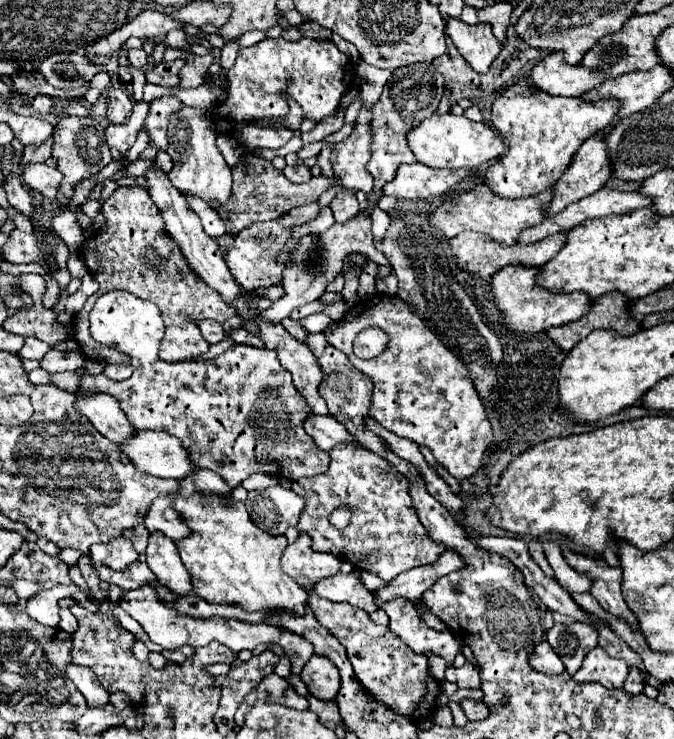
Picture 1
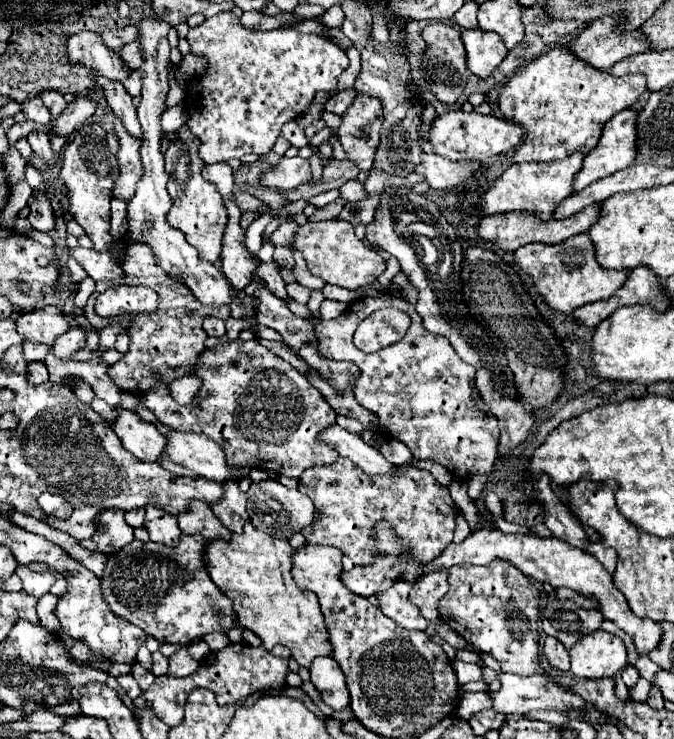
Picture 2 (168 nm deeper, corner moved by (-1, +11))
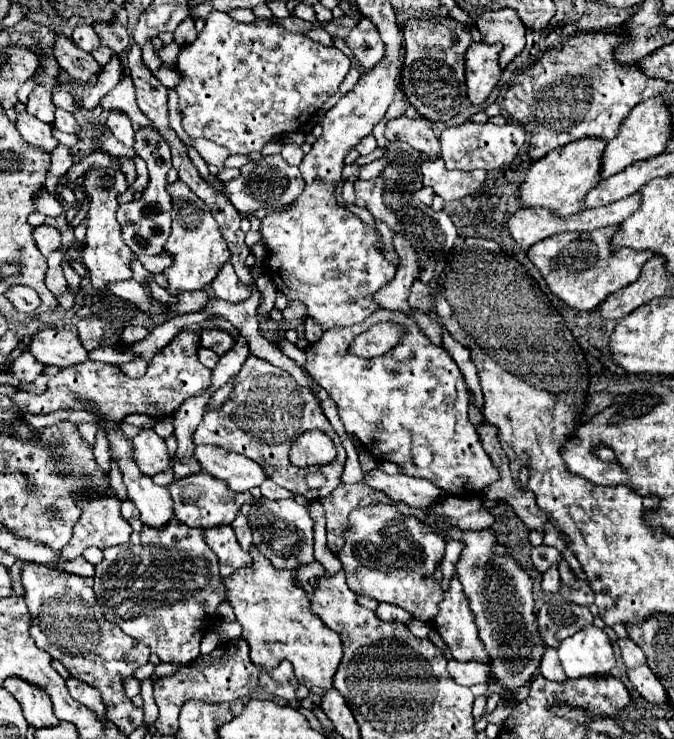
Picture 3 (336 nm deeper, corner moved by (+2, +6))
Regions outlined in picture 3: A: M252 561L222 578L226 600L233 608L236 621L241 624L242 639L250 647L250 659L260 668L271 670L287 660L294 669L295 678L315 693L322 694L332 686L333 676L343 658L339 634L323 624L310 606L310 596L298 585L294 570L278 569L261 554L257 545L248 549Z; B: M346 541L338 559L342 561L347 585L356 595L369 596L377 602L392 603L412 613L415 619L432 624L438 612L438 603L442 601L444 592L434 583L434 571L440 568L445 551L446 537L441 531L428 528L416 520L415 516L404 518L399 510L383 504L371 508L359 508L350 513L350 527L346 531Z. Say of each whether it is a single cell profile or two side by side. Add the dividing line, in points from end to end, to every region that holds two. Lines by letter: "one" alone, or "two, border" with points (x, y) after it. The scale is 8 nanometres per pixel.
A: one
B: one

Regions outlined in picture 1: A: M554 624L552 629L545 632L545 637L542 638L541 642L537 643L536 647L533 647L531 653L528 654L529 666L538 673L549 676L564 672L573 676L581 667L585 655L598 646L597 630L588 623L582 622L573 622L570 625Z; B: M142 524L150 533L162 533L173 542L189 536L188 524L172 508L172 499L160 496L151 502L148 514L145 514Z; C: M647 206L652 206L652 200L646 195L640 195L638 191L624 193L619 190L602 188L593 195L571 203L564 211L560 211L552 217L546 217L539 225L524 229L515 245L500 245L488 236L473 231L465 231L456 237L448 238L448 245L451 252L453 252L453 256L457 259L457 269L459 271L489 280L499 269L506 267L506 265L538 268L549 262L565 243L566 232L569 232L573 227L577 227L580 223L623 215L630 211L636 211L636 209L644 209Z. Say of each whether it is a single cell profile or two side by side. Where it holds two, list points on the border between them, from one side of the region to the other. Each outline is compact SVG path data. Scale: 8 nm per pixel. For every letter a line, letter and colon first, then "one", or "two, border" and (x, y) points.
A: two, border (545, 637), (545, 640), (562, 662), (565, 671)
B: one
C: two, border (565, 232), (560, 231), (550, 234), (540, 241), (530, 244), (517, 244)

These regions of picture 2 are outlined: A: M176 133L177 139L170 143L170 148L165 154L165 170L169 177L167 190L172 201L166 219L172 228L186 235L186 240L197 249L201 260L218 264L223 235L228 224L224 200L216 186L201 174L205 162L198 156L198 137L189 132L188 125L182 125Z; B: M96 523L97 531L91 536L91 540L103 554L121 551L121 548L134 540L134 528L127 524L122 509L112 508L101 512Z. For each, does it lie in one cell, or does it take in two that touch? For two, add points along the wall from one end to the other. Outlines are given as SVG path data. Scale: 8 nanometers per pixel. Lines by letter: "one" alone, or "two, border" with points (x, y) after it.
A: one
B: one

